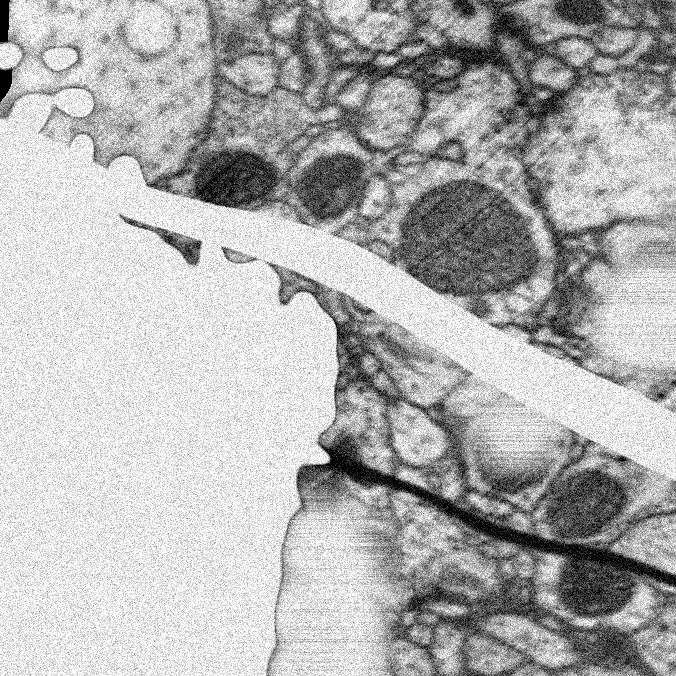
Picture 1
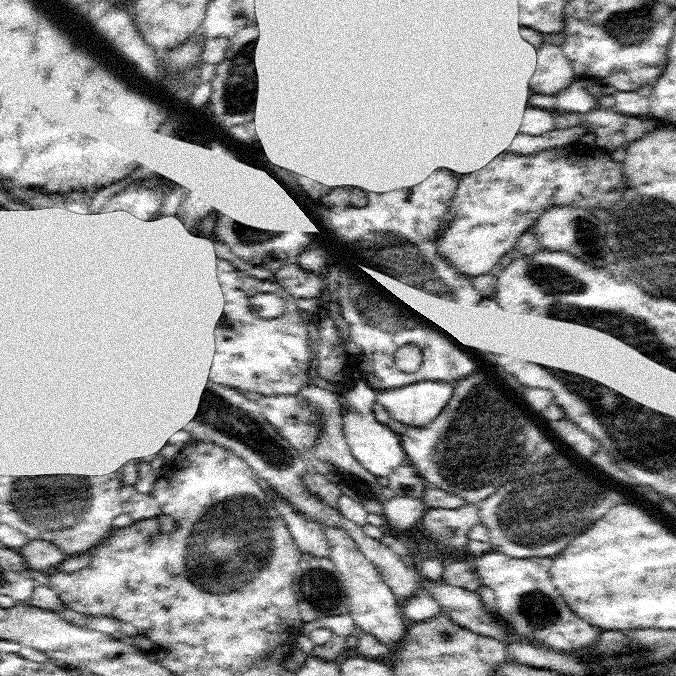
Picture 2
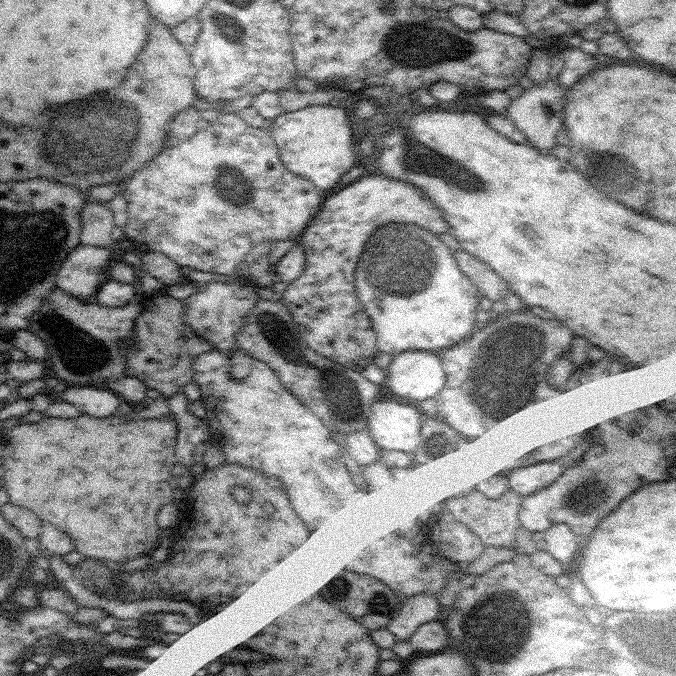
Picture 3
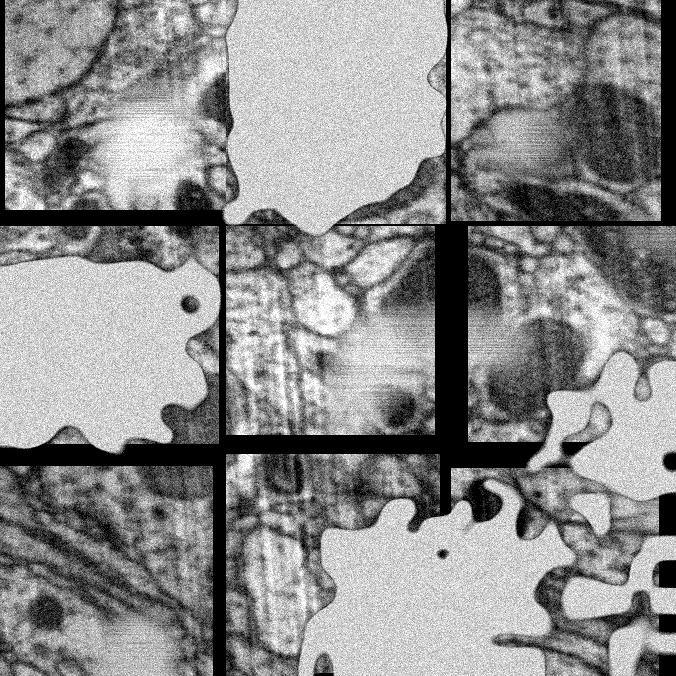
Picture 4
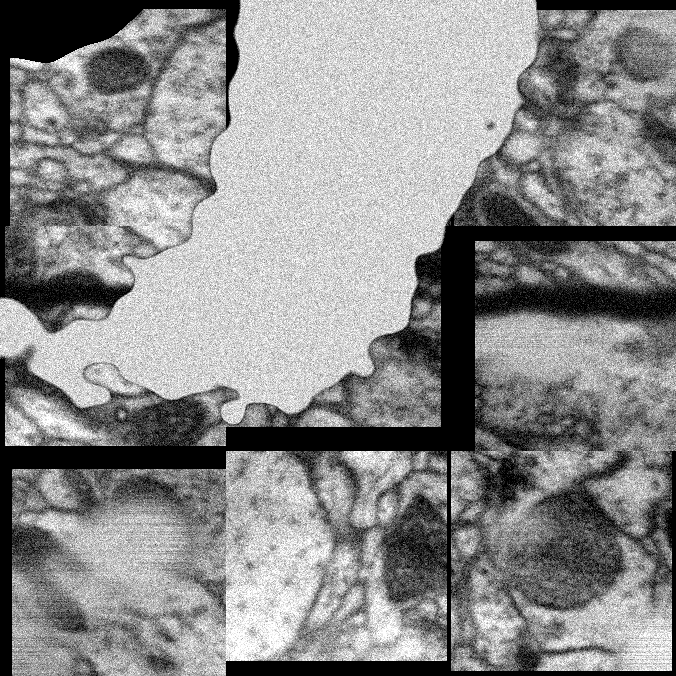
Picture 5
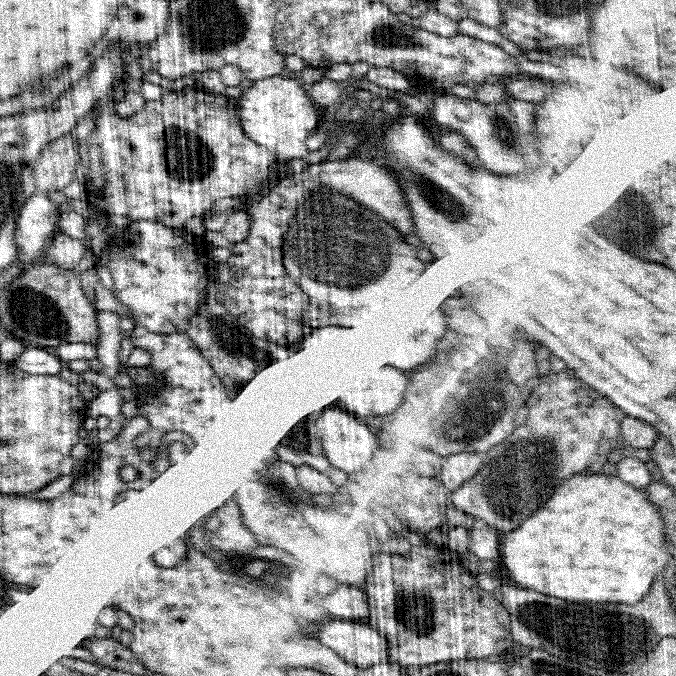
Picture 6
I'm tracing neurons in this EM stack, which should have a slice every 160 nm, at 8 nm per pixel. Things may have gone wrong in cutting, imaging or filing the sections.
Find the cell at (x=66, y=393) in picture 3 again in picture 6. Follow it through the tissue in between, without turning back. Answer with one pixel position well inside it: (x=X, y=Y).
(x=35, y=361)

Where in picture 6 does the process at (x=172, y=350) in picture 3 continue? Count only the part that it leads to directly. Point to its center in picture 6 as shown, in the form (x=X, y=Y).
(x=104, y=301)

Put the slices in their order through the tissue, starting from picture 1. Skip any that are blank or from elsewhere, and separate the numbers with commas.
1, 4, 2, 5, 6, 3

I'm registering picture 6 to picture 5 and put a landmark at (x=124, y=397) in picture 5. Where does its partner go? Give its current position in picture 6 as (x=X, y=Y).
(x=581, y=602)

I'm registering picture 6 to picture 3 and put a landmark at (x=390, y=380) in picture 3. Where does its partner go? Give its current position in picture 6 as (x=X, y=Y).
(x=346, y=403)

